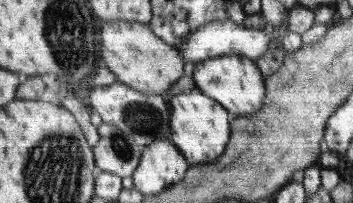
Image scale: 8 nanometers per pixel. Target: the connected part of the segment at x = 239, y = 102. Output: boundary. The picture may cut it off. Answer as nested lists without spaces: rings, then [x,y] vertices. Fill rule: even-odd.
[[[237,54],[220,56],[196,64],[193,73],[195,88],[222,104],[233,117],[254,116],[263,110],[267,100],[266,78],[254,60]]]

